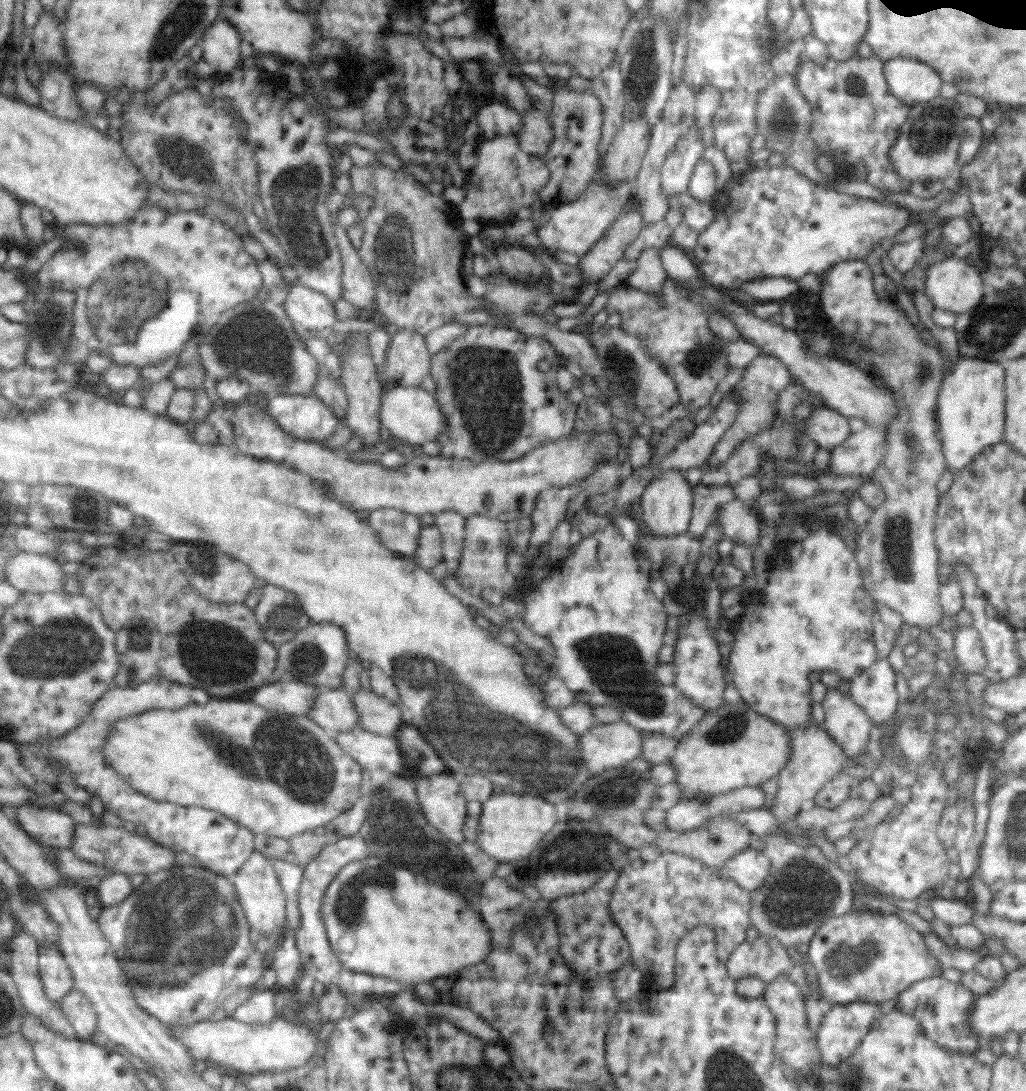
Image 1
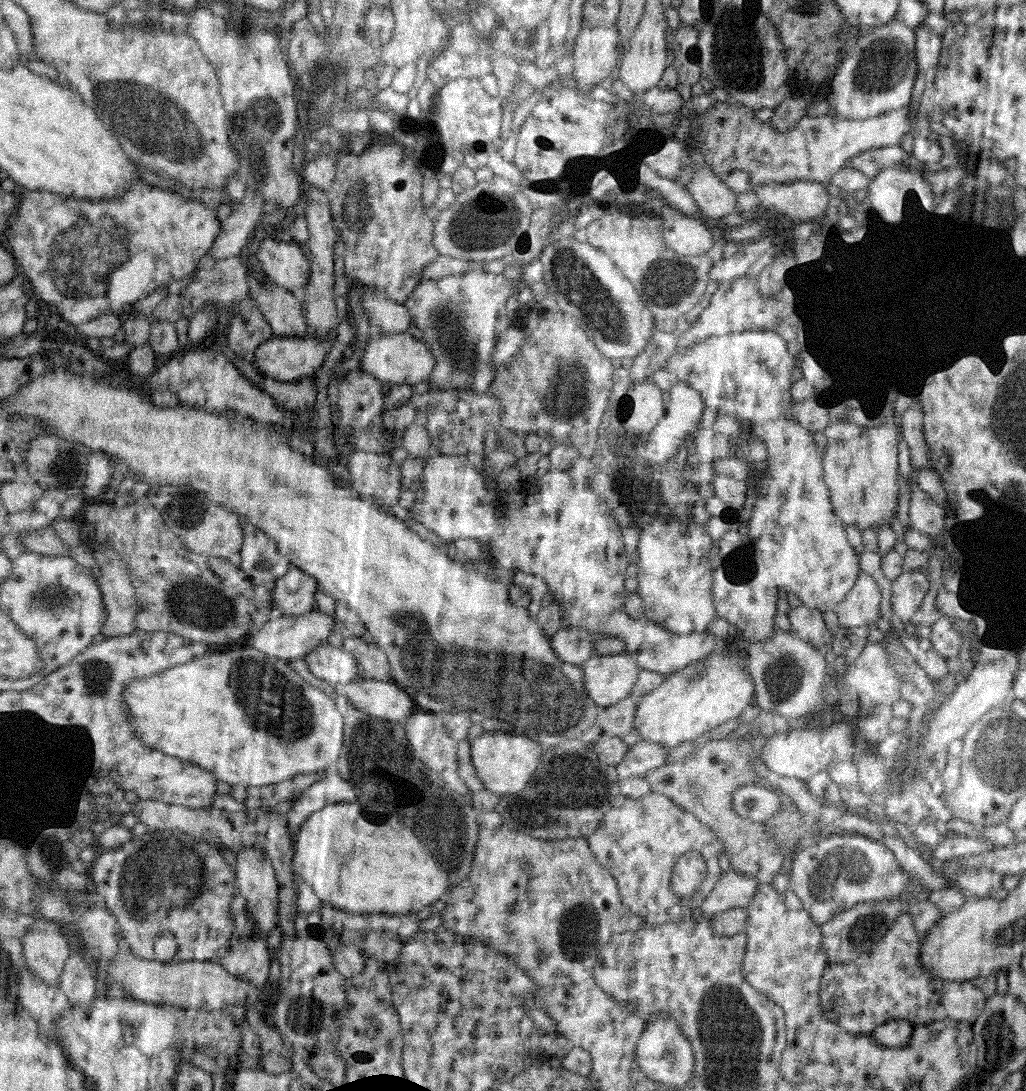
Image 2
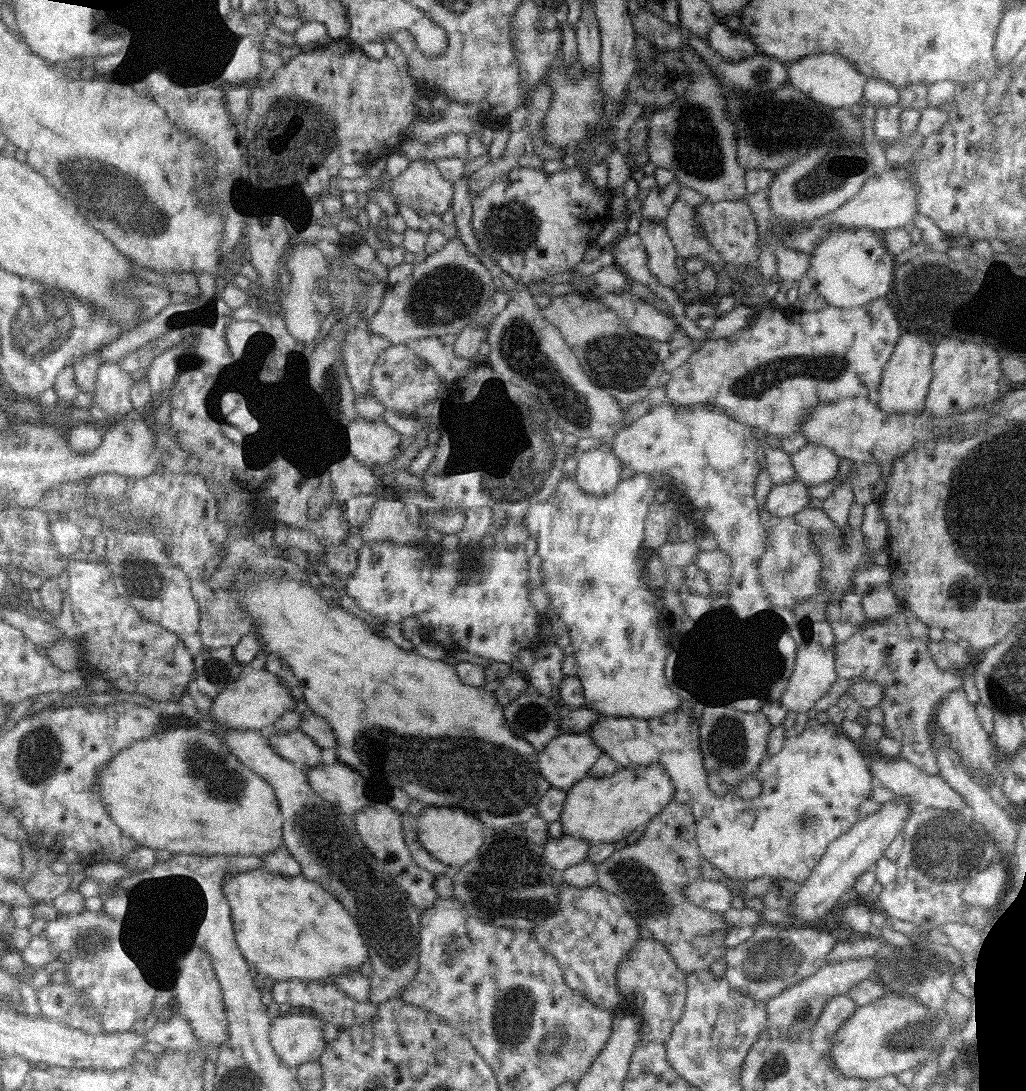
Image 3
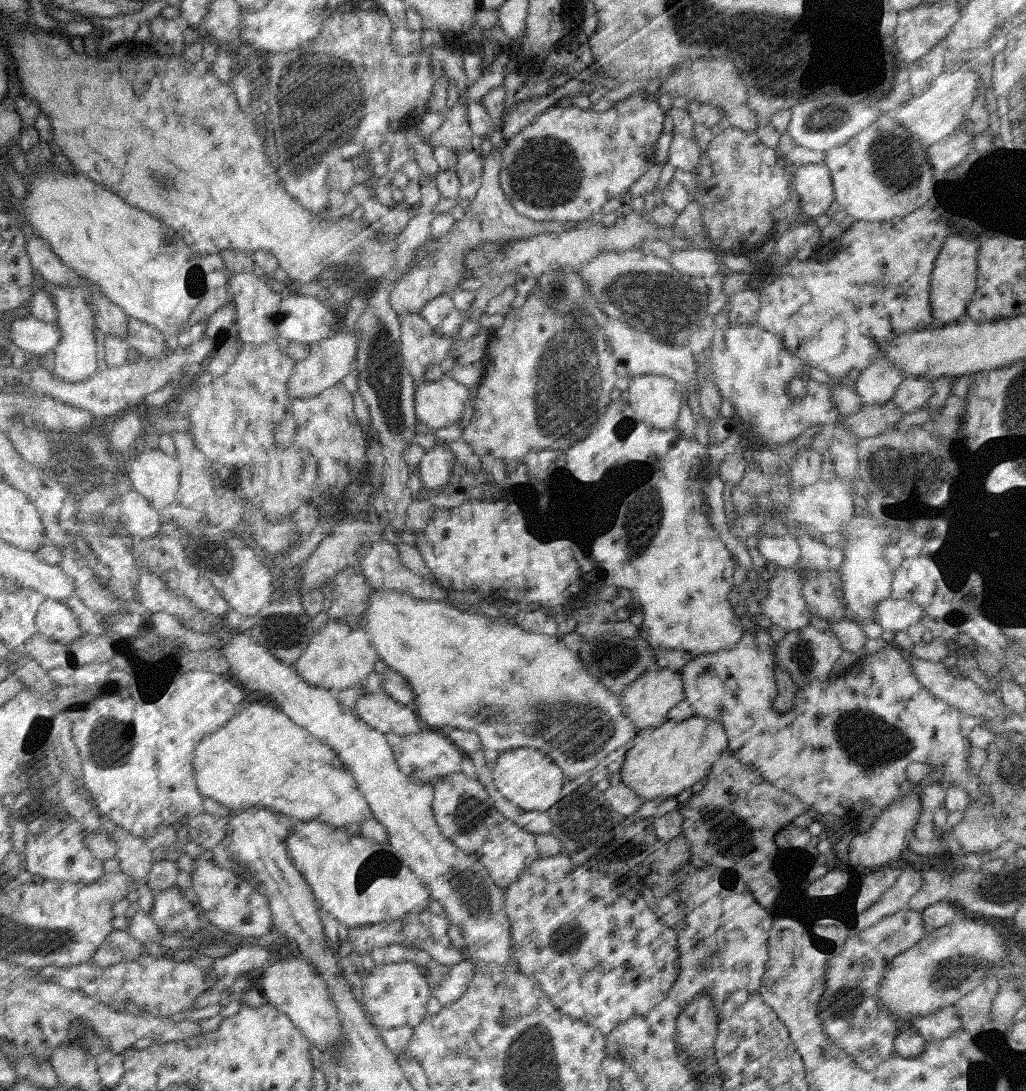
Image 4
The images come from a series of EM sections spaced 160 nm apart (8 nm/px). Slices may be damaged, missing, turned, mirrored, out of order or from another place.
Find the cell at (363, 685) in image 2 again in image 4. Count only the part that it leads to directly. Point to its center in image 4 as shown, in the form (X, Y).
(429, 755)

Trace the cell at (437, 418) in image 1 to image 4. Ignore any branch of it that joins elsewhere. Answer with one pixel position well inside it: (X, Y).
(440, 404)

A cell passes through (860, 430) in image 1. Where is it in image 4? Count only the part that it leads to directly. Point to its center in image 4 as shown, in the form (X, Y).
(877, 384)

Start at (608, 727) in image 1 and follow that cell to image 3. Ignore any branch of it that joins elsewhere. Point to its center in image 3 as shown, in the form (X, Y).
(570, 759)

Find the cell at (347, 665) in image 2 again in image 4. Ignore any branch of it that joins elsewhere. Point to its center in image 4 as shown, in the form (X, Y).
(382, 713)

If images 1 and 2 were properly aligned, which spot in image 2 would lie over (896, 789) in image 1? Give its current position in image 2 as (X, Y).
(878, 707)

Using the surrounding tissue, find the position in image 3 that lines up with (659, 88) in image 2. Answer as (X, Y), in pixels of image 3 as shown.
(618, 168)

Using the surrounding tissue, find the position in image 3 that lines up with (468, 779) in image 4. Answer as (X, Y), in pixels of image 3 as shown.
(393, 829)

